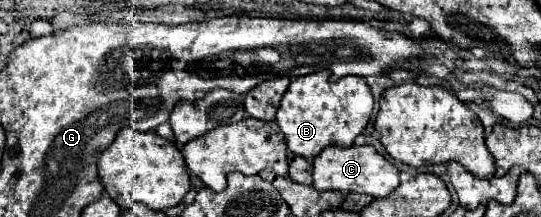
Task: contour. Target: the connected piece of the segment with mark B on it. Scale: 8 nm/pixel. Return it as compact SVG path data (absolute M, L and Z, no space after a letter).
M314 71L296 77L290 83L288 91L280 101L276 123L286 139L290 153L312 159L328 145L352 147L354 137L360 135L368 125L372 109L374 99L370 95L370 87L362 77L334 77L332 73Z

